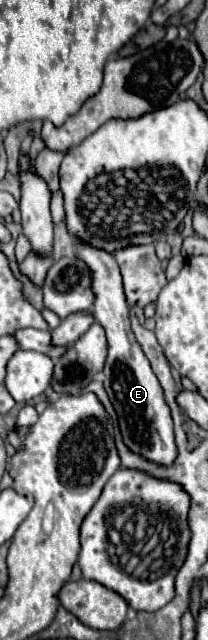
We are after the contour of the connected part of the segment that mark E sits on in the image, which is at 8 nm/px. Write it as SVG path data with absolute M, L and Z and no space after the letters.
M73 237L73 243L77 247L77 257L91 271L91 287L95 293L93 315L107 331L109 355L105 361L105 381L103 383L105 383L105 391L109 393L109 399L117 411L123 441L131 451L141 453L151 461L171 465L177 455L175 441L173 441L173 421L169 415L169 407L165 405L159 381L155 379L147 357L143 355L141 347L135 343L135 337L129 329L129 305L123 295L119 265L115 263L113 253L109 253L109 251L83 243L79 237Z

